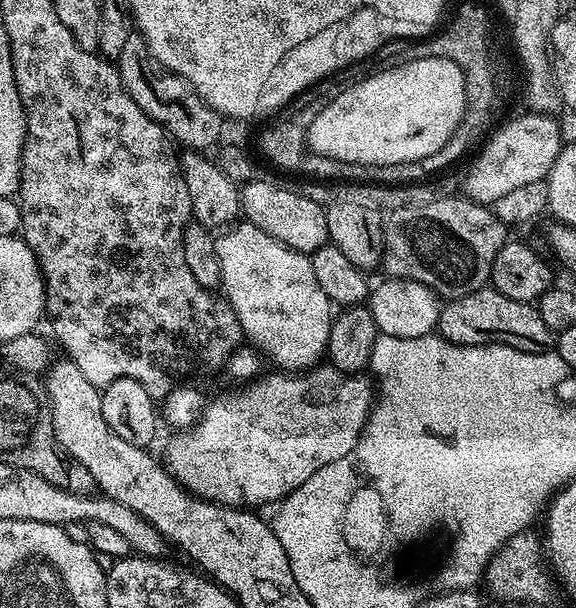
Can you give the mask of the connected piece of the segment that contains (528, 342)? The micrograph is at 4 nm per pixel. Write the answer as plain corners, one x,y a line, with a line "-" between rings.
492,286
464,292
444,303
439,310
437,332
455,344
504,344
522,352
546,352
553,344
553,329
542,320
534,303
514,301

